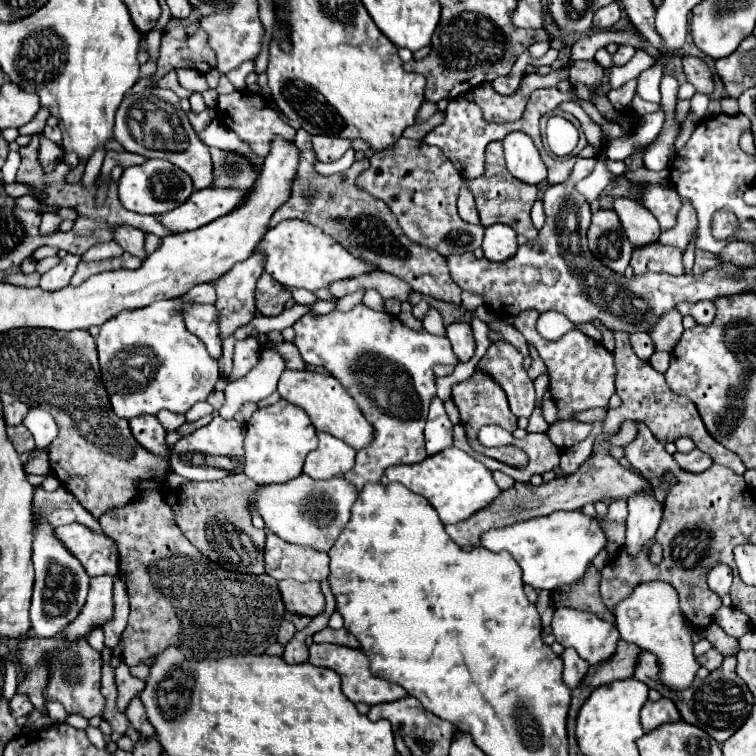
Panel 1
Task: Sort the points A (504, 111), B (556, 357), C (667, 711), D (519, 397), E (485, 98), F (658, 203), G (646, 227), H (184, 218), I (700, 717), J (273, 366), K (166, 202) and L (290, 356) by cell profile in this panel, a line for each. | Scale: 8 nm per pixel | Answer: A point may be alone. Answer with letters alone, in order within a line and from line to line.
A E
B
C
D
F
G
H
I
J
K
L

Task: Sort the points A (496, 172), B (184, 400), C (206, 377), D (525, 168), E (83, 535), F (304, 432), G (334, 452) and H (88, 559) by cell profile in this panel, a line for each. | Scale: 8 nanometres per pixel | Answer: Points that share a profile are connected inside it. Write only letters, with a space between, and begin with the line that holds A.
A
B C
D
E H
F
G

